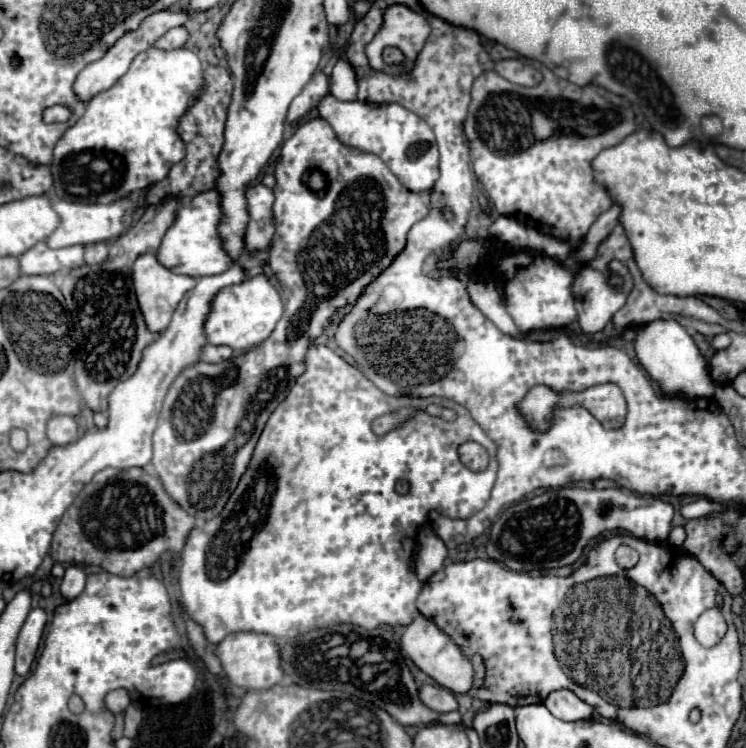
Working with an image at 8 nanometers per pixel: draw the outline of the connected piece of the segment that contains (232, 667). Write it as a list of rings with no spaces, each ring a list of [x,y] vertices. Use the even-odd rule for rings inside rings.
[[[232,633],[216,647],[216,657],[222,663],[222,669],[228,677],[228,681],[234,687],[242,687],[246,691],[250,689],[268,689],[282,679],[280,669],[280,647],[270,635],[260,633]]]

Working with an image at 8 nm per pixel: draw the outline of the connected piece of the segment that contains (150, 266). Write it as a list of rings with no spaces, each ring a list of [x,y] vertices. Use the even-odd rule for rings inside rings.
[[[144,253],[136,259],[134,269],[132,269],[132,281],[134,281],[134,293],[136,293],[136,299],[140,303],[140,311],[144,315],[146,327],[152,333],[160,333],[168,327],[178,301],[184,297],[184,293],[188,293],[196,285],[194,277],[176,275],[176,273],[168,271],[166,267],[162,267],[154,253]]]

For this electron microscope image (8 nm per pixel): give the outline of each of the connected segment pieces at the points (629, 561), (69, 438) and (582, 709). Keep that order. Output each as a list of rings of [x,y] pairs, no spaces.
[[[620,545],[618,551],[616,551],[616,561],[622,569],[630,569],[636,565],[638,561],[638,553],[632,549],[632,547],[626,547],[626,545]]]
[[[54,415],[52,419],[48,419],[46,433],[48,433],[48,439],[52,441],[52,445],[72,443],[78,437],[76,419],[70,415]]]
[[[566,689],[550,693],[546,697],[544,705],[548,707],[548,711],[554,717],[558,717],[562,721],[580,721],[580,719],[588,721],[588,719],[592,719],[592,713],[594,713],[594,709],[588,703],[584,703],[572,691],[566,691]]]

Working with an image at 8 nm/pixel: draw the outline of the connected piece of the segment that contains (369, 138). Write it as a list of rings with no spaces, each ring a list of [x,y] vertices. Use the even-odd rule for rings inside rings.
[[[326,95],[318,105],[318,115],[326,119],[338,139],[344,145],[362,149],[380,157],[394,175],[412,191],[424,191],[438,179],[438,147],[434,131],[412,111],[392,103],[392,105],[370,105],[370,103],[342,103],[332,95]]]

